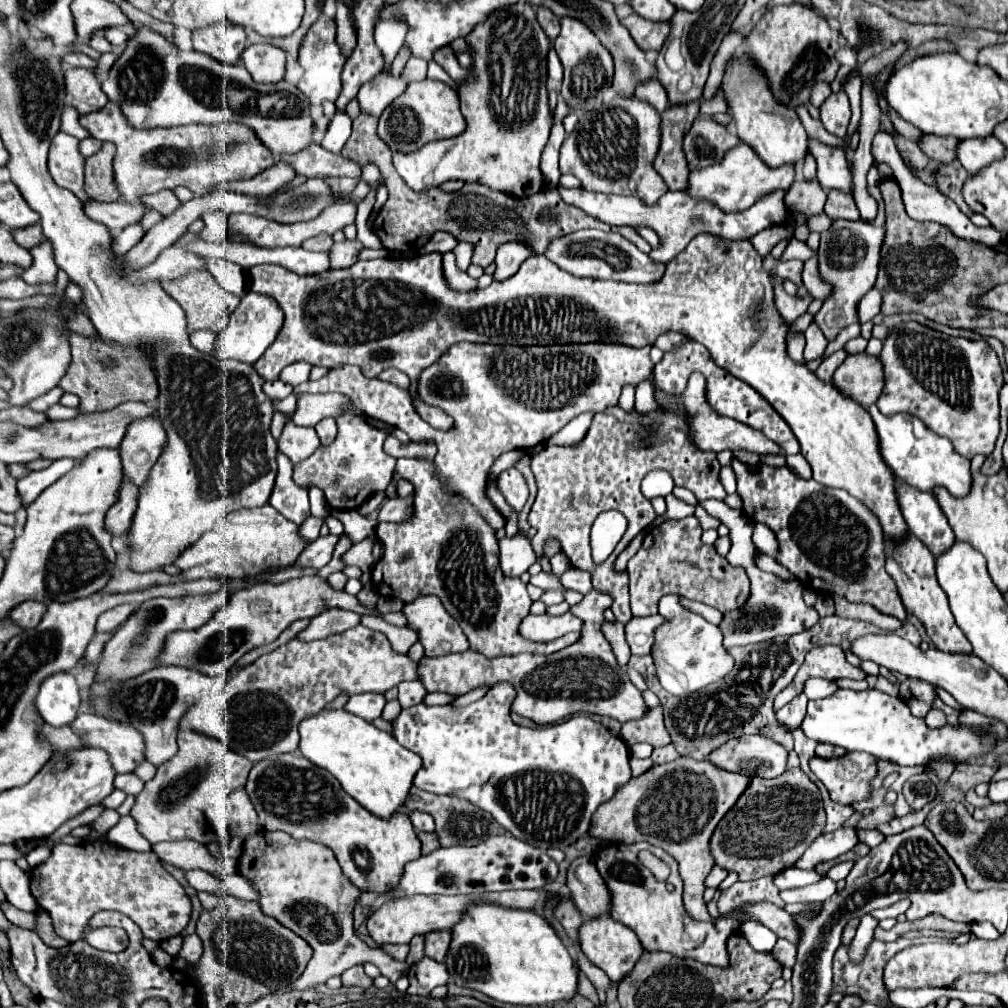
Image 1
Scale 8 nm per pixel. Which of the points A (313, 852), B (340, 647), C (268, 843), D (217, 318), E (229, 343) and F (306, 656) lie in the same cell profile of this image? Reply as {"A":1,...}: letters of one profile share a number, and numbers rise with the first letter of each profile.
{"A":1,"B":2,"C":1,"D":3,"E":4,"F":2}

